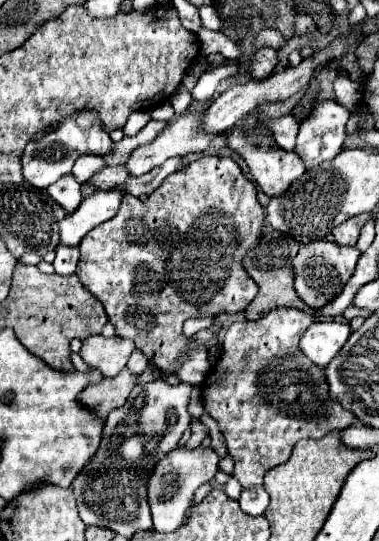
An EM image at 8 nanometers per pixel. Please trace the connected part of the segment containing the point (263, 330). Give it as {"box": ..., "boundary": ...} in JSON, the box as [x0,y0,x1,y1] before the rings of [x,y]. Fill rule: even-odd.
{"box":[203,308,355,488],"boundary":[[[275,308],[267,316],[255,322],[235,322],[227,328],[223,336],[221,356],[211,368],[203,384],[203,406],[217,420],[221,434],[225,436],[229,454],[235,460],[235,478],[243,488],[263,486],[265,474],[287,462],[293,452],[293,446],[303,438],[321,438],[333,430],[343,430],[351,426],[355,414],[345,410],[341,404],[333,402],[323,382],[323,368],[315,366],[299,350],[299,338],[315,322],[301,310],[295,308]]]}

